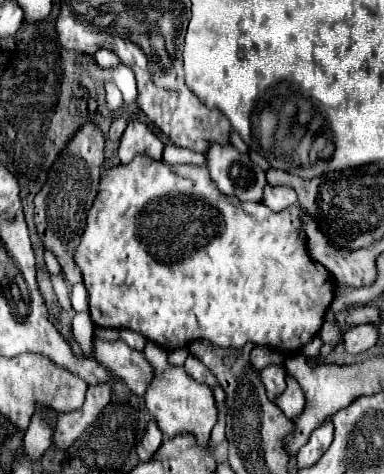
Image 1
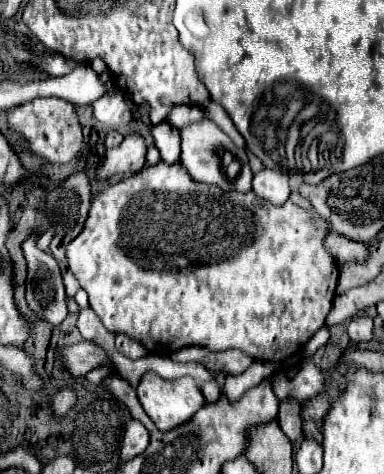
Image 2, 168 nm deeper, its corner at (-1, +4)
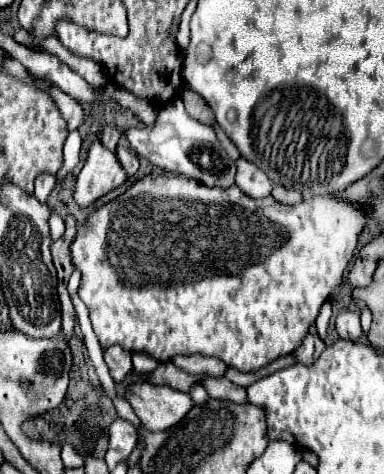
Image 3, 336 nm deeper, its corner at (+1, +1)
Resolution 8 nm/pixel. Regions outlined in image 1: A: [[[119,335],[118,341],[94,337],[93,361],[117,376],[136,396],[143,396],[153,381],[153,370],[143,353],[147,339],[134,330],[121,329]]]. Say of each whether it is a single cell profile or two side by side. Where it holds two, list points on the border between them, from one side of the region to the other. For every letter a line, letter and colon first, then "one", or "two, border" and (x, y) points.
A: two, border (118, 339), (124, 341), (131, 348), (142, 351)

